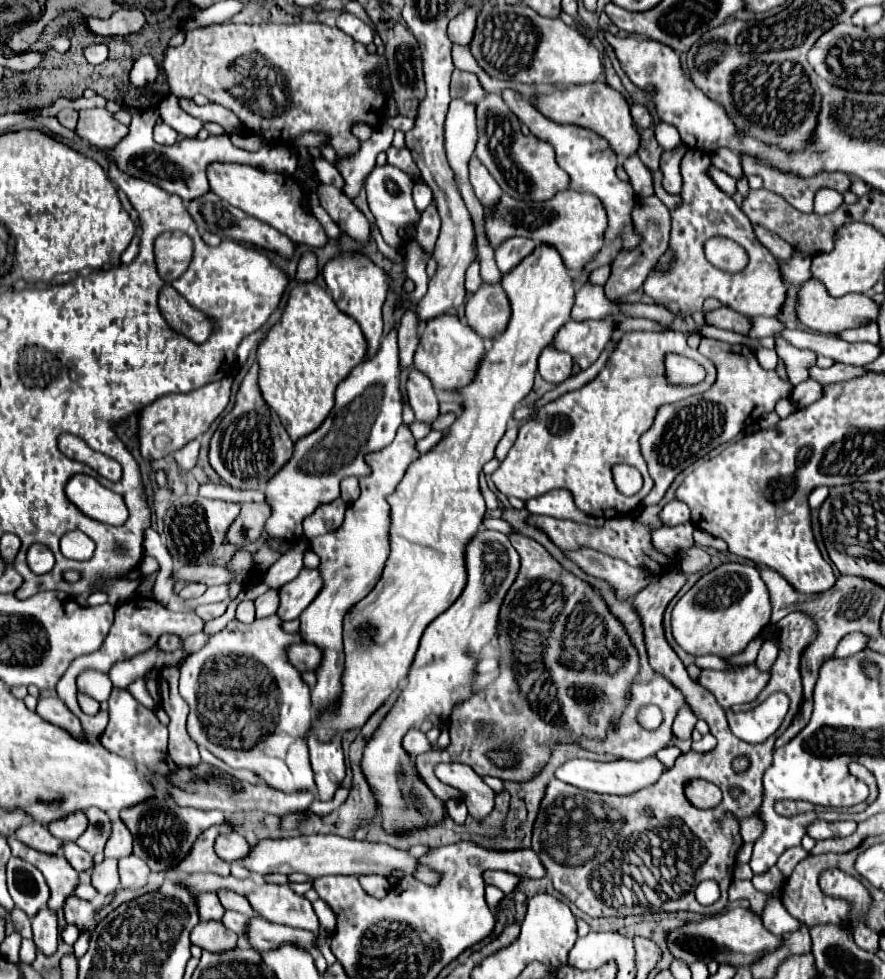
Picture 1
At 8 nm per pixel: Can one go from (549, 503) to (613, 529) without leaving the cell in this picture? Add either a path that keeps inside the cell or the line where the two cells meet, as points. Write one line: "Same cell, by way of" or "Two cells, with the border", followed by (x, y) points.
Two cells, with the border (530, 515), (544, 515), (557, 519), (573, 520), (574, 522), (598, 526), (599, 528), (604, 526), (608, 518)

